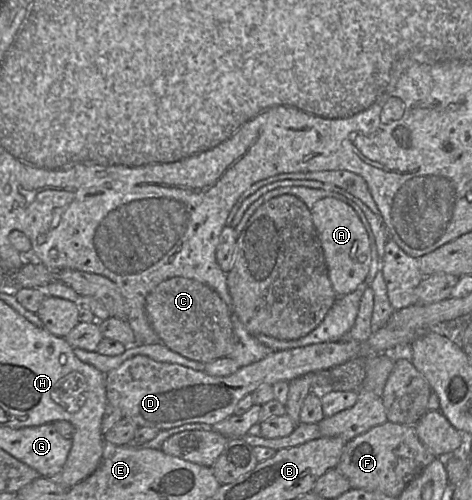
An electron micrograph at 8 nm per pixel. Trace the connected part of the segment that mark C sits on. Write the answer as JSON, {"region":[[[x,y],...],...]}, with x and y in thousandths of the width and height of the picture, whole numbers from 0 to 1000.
{"region":[[[383,552],[335,568],[307,600],[314,642],[360,700],[432,728],[483,712],[496,692],[496,656],[479,606],[449,576]]]}

